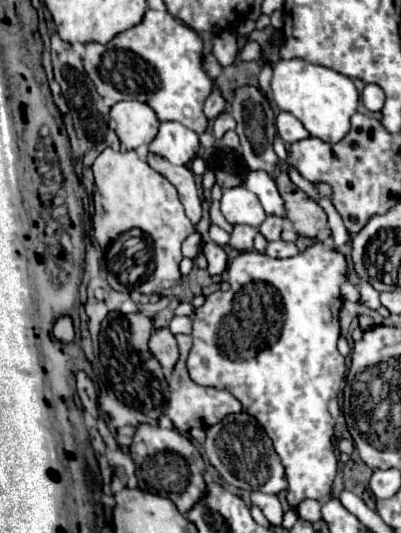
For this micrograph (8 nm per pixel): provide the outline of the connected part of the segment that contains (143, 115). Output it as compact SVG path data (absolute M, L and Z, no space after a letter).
M119 101L111 107L111 127L125 149L137 149L155 139L159 119L147 103Z

